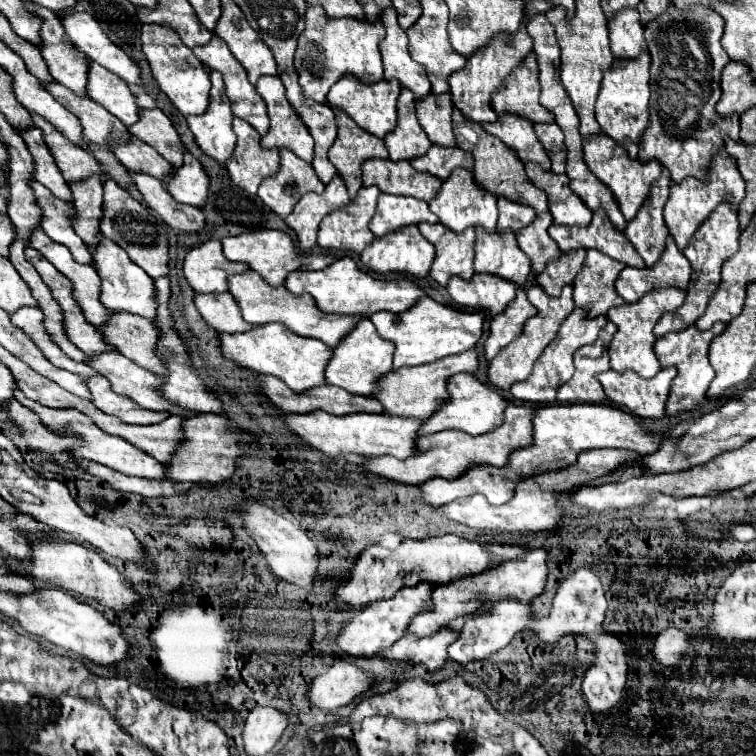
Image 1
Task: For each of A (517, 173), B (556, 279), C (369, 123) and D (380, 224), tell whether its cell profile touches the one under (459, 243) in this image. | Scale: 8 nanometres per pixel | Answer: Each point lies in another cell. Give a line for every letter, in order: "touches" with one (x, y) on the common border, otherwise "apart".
A: apart
B: apart
C: apart
D: touches (428, 222)

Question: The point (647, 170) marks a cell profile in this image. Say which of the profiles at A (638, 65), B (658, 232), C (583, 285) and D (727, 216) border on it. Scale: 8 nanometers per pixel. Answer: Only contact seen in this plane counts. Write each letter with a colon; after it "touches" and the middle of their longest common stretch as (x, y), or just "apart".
A: touches (619, 144)
B: touches (647, 194)
C: apart
D: apart

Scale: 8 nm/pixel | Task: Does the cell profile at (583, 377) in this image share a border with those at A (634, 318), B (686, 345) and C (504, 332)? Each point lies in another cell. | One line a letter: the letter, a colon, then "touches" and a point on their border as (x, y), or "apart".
A: touches (611, 341)
B: apart
C: apart

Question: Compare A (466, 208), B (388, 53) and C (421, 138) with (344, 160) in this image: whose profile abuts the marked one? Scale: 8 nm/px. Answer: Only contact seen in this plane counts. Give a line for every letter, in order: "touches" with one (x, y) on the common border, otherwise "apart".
A: apart
B: apart
C: touches (385, 146)

